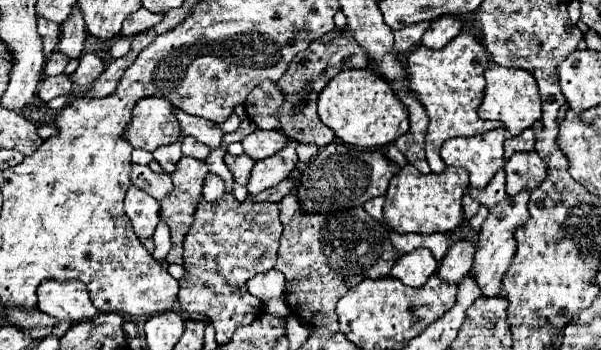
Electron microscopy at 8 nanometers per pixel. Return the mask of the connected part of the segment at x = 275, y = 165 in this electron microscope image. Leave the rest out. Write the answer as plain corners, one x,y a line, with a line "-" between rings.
290,139
288,145
284,149
280,149
280,153
258,161
250,173
250,183
246,187
248,193
256,195
264,189
278,185
282,179
290,177
290,173
294,171
296,163
298,163
296,147
298,147
298,143
294,139

